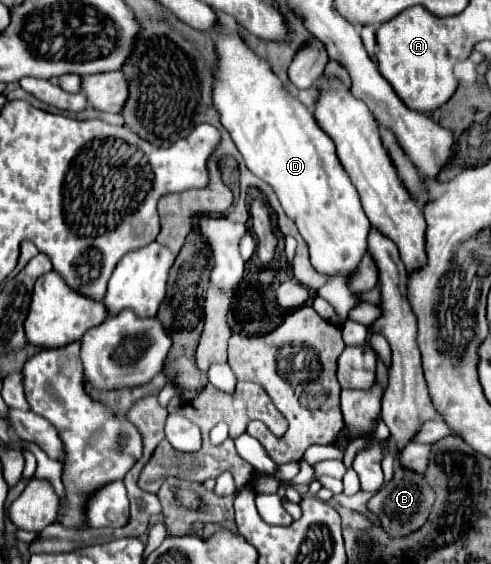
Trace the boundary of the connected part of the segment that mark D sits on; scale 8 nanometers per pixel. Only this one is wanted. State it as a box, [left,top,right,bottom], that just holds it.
[213,34,371,320]

